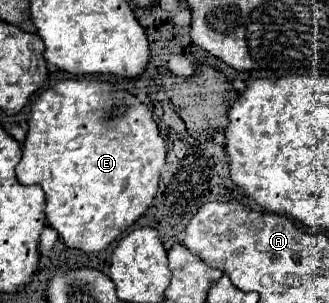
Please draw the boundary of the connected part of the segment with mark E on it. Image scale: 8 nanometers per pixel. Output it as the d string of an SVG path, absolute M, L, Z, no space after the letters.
M94 77L66 79L36 95L32 119L28 123L22 159L16 167L18 181L40 185L46 193L46 221L58 231L70 249L84 253L106 251L130 225L134 225L152 205L158 193L158 179L164 165L166 149L158 125L144 103L108 81Z

